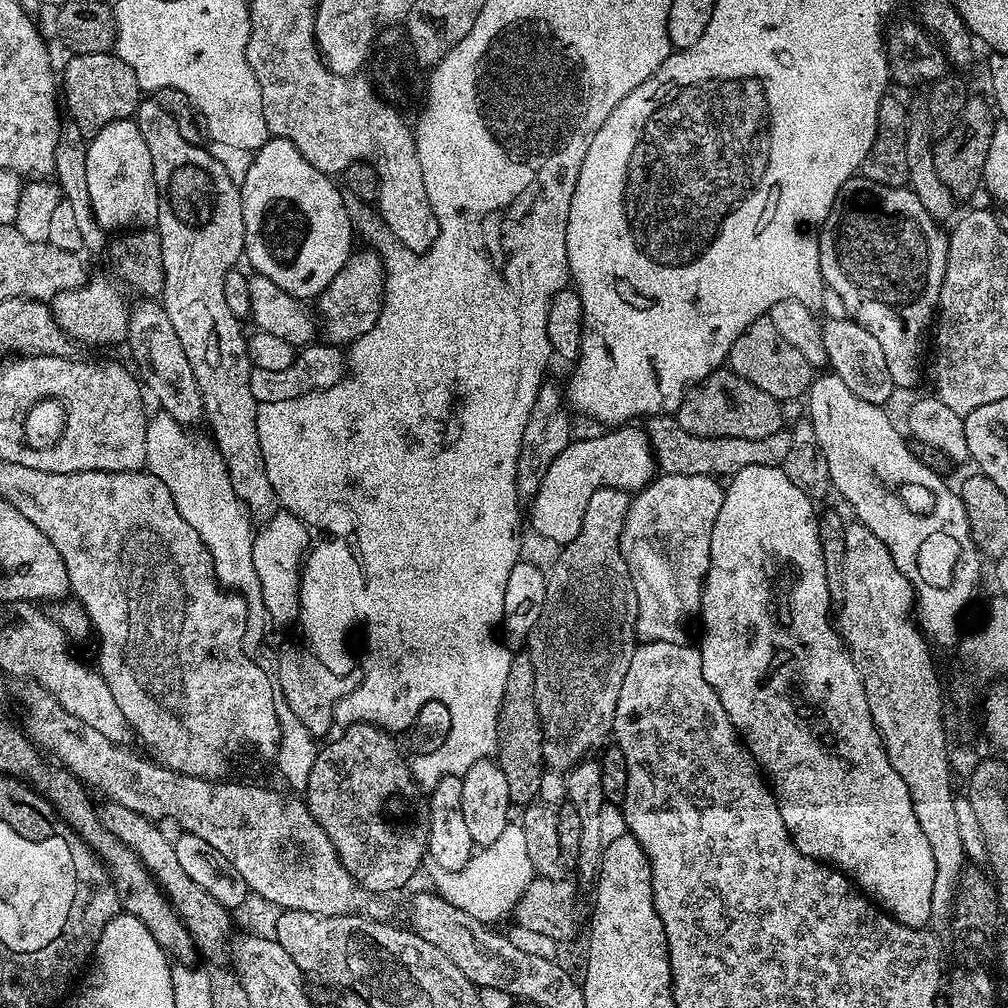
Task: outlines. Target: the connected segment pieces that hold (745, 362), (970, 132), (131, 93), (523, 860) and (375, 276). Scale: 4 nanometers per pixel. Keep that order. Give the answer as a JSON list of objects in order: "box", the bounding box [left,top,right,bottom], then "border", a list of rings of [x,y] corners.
[{"box":[726,318,814,402],"border":[[[766,318],[755,320],[730,346],[730,354],[726,361],[727,367],[732,369],[734,374],[746,378],[746,382],[754,382],[758,390],[766,390],[774,399],[781,402],[788,399],[801,398],[811,389],[814,379],[814,369],[802,353],[794,350],[786,338],[782,338],[781,332],[774,327],[774,322]]]},{"box":[932,94,997,201],"border":[[[972,94],[962,106],[962,114],[954,122],[952,129],[935,141],[932,149],[934,170],[957,201],[968,200],[976,191],[981,191],[986,154],[990,154],[990,138],[994,138],[997,123],[993,105]]]},{"box":[62,52,142,138],"border":[[[112,52],[94,54],[72,54],[67,57],[68,65],[62,72],[62,100],[68,103],[71,123],[80,127],[85,137],[91,138],[98,130],[110,126],[110,122],[131,120],[136,107],[140,105],[142,90],[134,70],[122,62],[122,58]]]},{"box":[433,822,534,922],"border":[[[509,822],[496,842],[481,847],[461,870],[433,871],[435,891],[451,906],[464,910],[466,914],[476,912],[484,921],[492,922],[495,916],[511,917],[516,911],[516,903],[532,885],[534,873],[526,851],[526,834],[518,822]]]},{"box":[315,251,384,346],"border":[[[353,251],[347,264],[338,270],[338,274],[334,274],[334,278],[320,291],[315,301],[318,328],[329,344],[351,346],[355,340],[362,338],[362,334],[374,330],[374,322],[378,322],[384,301],[384,263],[377,252],[363,251]]]}]

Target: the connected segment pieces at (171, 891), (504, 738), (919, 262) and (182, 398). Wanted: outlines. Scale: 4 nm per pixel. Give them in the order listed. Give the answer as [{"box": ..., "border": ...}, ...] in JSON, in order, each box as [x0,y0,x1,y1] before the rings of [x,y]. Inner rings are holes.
[{"box":[102,803,232,957],"border":[[[109,803],[107,807],[108,813],[103,813],[102,816],[104,823],[120,839],[121,844],[125,844],[140,858],[152,879],[160,885],[160,891],[167,896],[168,901],[172,903],[172,908],[184,921],[186,930],[192,935],[199,955],[201,957],[220,956],[223,952],[225,955],[230,944],[228,931],[232,928],[232,920],[228,917],[231,916],[229,909],[222,907],[214,898],[210,898],[210,894],[206,894],[206,890],[202,890],[198,882],[188,877],[186,870],[182,870],[182,865],[178,862],[178,854],[174,854],[172,840],[164,837],[156,829],[159,827],[153,821],[147,820],[145,816],[134,810],[126,810],[120,804]]]},{"box":[497,651,544,806],"border":[[[527,651],[515,653],[507,671],[505,693],[502,694],[500,716],[497,719],[498,763],[506,774],[506,790],[510,790],[512,804],[527,806],[539,797],[544,762],[544,735],[538,718],[538,702],[534,696],[534,662]]]},{"box":[820,178,948,389],"border":[[[853,178],[844,183],[842,190],[836,195],[834,206],[826,218],[826,222],[820,228],[820,269],[827,290],[833,291],[842,298],[849,317],[856,323],[870,330],[878,346],[882,346],[882,354],[886,357],[886,367],[890,369],[890,378],[897,389],[912,388],[920,380],[920,363],[924,360],[924,335],[929,335],[930,325],[938,312],[940,303],[940,291],[942,290],[942,278],[946,278],[946,258],[948,257],[948,238],[942,231],[941,225],[922,206],[918,194],[914,194],[911,187],[891,188],[875,184],[863,178]]]},{"box":[126,298,204,426],"border":[[[144,298],[141,301],[141,304],[131,305],[126,341],[126,348],[132,351],[132,360],[136,363],[138,379],[146,389],[147,395],[152,395],[160,403],[159,411],[165,412],[167,416],[185,426],[201,423],[204,420],[202,394],[198,390],[194,370],[190,370],[186,350],[182,350],[182,342],[178,342],[174,326],[170,326],[170,318],[164,305],[152,298]]]}]

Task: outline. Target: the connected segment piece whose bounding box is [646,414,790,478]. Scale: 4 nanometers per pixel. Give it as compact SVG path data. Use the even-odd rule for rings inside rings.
M675 415L653 416L647 421L646 431L659 471L664 474L698 474L731 478L746 466L783 465L790 436L781 430L770 434L770 438L701 438L682 430Z

